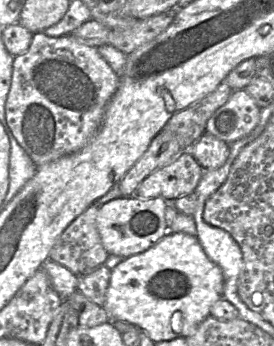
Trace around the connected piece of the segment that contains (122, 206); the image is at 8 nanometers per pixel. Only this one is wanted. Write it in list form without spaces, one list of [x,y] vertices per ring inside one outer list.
[[[129,196],[110,200],[100,206],[97,229],[108,254],[128,258],[148,250],[160,241],[167,234],[165,210],[168,203],[172,204],[161,197],[141,199]]]

